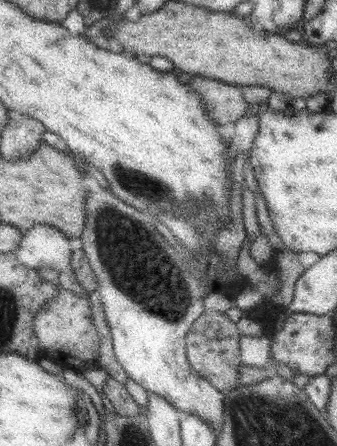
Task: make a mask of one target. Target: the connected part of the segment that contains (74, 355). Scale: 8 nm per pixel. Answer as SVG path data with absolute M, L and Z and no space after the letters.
M60 288L56 297L36 313L33 330L38 337L41 354L54 361L60 367L68 367L80 372L98 367L98 347L100 338L92 324L88 296L78 297Z

